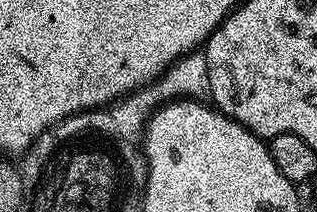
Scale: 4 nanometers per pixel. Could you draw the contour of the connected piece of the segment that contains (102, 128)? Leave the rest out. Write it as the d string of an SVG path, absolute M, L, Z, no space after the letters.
M198 50L188 52L180 60L176 60L162 76L157 77L152 84L145 84L136 92L131 92L120 100L104 108L94 108L88 112L79 112L76 116L69 116L66 120L57 125L56 135L77 136L90 128L101 136L110 136L113 140L133 140L144 133L149 117L163 104L182 98L200 100L202 102L210 99L211 78L207 74L207 58L204 51Z

